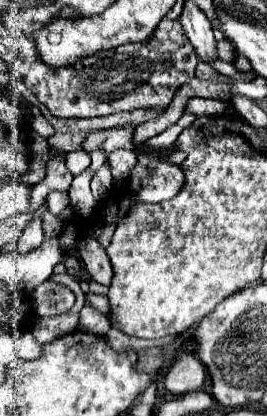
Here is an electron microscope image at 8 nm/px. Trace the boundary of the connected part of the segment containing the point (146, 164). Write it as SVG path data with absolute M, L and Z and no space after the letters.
M140 152L138 164L130 174L128 186L134 200L160 202L178 194L184 174L176 164L160 160L158 152Z

